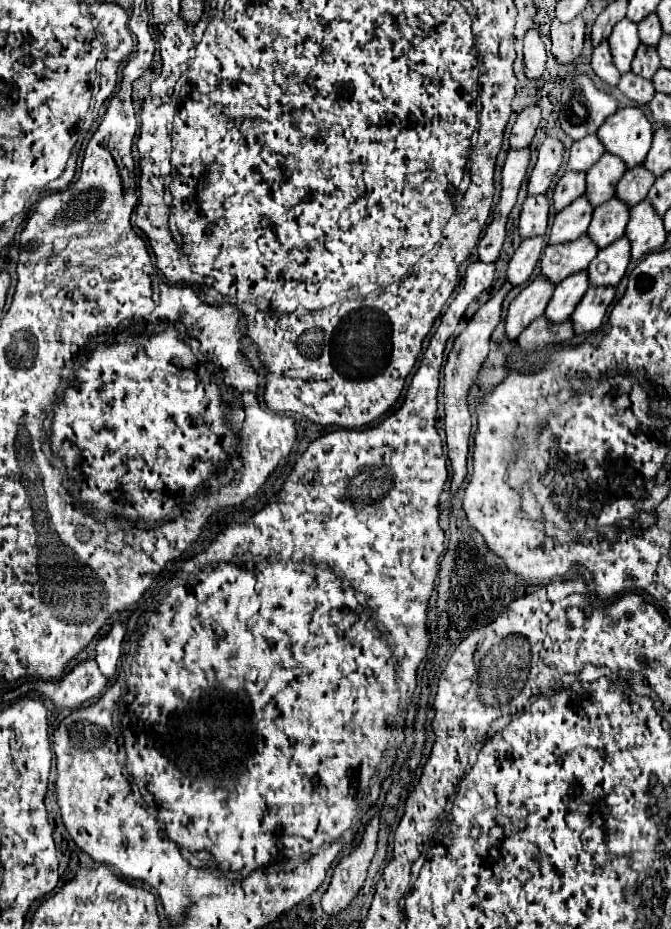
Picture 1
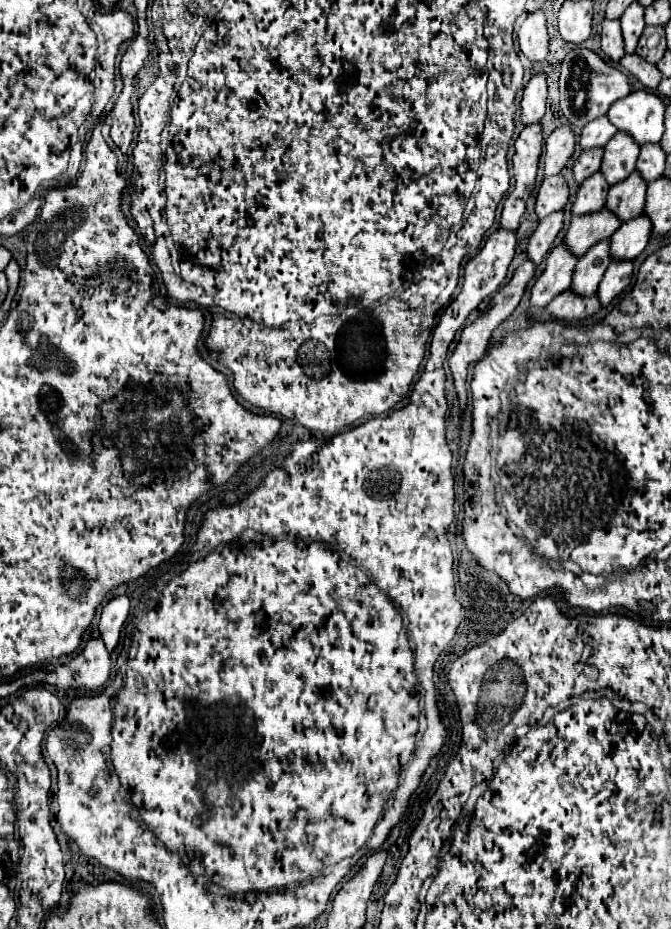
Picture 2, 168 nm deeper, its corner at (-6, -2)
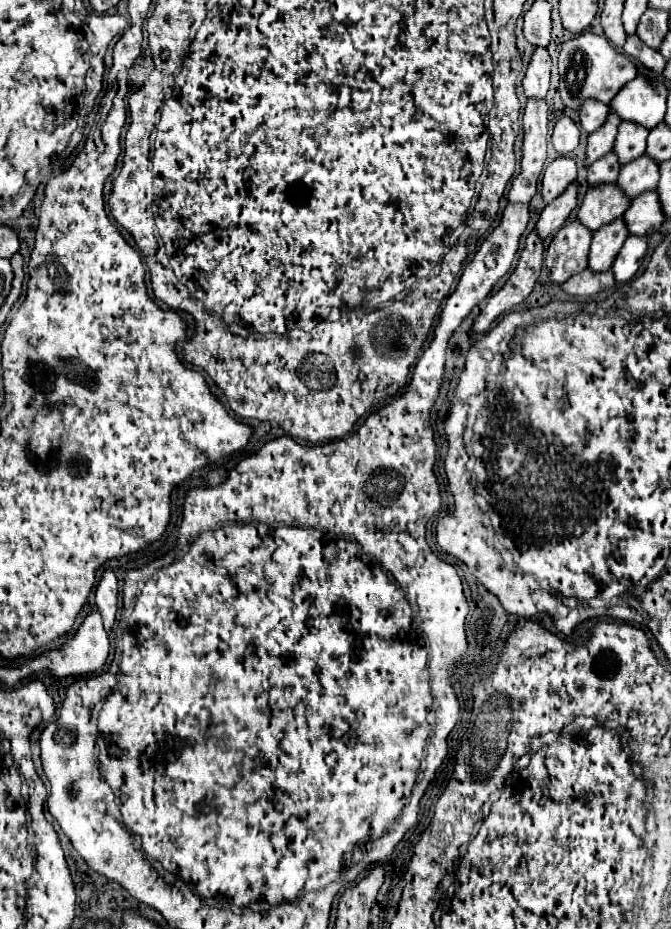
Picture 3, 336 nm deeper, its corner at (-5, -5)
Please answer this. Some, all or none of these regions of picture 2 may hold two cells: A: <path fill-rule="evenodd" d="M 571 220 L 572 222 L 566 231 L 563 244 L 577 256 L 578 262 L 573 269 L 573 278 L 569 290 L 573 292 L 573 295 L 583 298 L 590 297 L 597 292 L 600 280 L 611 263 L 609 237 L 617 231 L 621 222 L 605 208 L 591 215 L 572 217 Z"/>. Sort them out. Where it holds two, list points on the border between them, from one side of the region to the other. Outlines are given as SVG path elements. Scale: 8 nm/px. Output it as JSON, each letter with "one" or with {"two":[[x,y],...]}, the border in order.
{"A":{"two":[[608,239],[604,238],[595,243],[578,258]]}}

